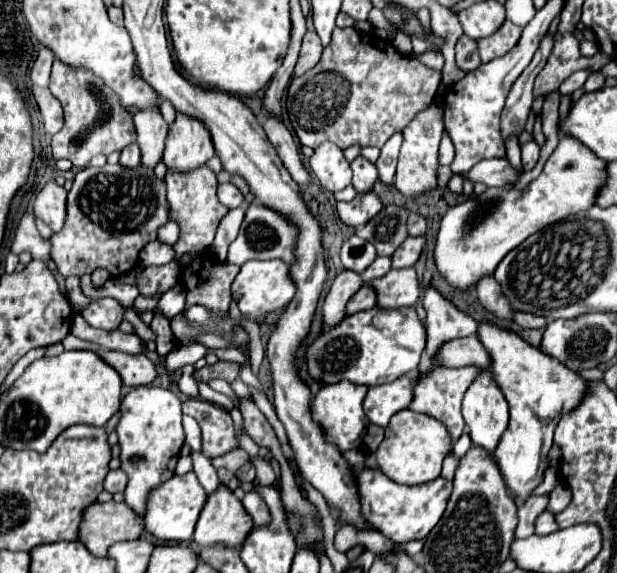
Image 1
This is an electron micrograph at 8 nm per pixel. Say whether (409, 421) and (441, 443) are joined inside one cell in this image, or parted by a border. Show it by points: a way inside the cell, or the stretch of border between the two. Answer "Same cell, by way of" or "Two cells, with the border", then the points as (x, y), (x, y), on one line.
Same cell, by way of (424, 433)

